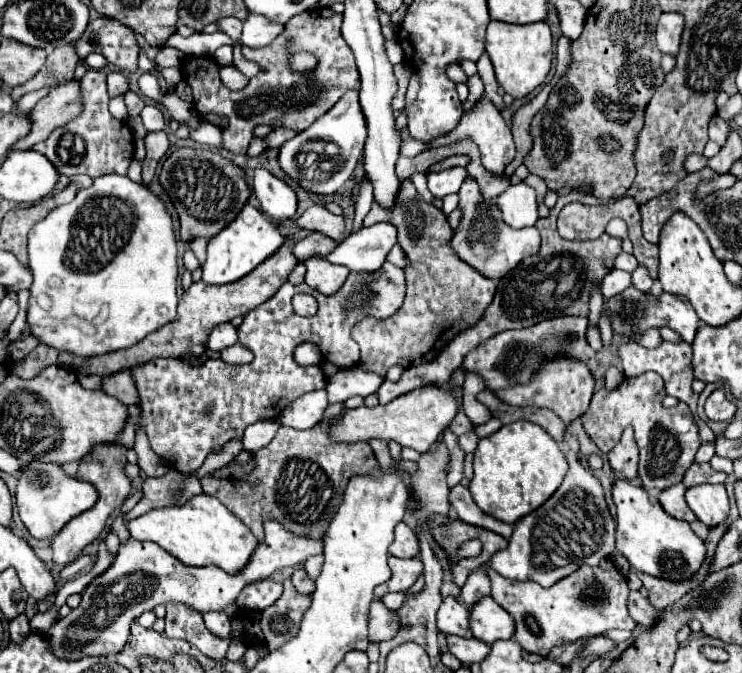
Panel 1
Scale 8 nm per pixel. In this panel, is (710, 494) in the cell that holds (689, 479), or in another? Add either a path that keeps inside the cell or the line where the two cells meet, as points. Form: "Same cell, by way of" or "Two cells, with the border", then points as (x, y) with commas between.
Two cells, with the border (685, 488), (694, 485), (699, 485), (705, 482), (724, 484)

